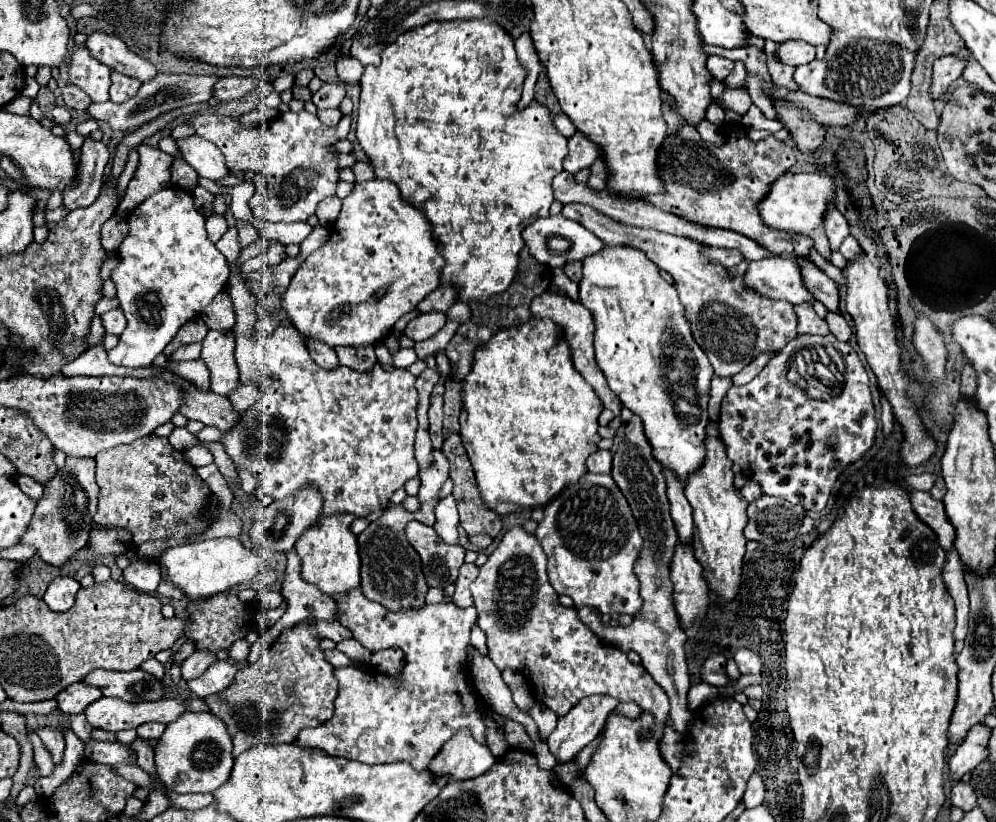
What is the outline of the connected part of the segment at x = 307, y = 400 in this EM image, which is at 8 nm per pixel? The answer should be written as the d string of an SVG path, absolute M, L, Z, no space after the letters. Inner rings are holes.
M272 284L270 294L262 296L260 302L272 312L280 314L280 324L268 338L257 338L260 348L254 348L258 370L264 377L262 398L256 382L238 384L238 388L228 396L234 412L240 414L240 420L220 438L226 454L236 464L236 468L250 472L256 478L258 486L274 500L282 500L306 486L312 486L324 498L322 512L326 516L352 514L356 518L366 518L370 512L384 510L392 494L400 486L404 486L406 480L414 478L420 472L414 460L414 434L418 428L418 390L414 384L418 376L414 376L406 368L396 366L392 370L384 370L380 362L376 362L366 374L348 370L348 366L322 370L310 358L306 340L302 338L302 334L298 334L298 330L294 330L294 324L290 322L286 310L282 310L282 294L278 292L276 284Z

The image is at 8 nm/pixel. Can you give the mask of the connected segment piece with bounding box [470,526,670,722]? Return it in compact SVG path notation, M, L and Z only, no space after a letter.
M518 526L518 528L510 528L510 530L504 534L504 538L500 540L498 548L490 554L488 562L480 568L480 574L478 574L478 578L474 580L474 584L470 586L470 590L472 590L472 596L474 596L474 608L478 610L478 626L480 626L480 628L484 630L484 634L486 634L486 640L488 640L488 656L492 658L492 662L494 662L500 670L506 670L506 668L520 670L520 672L526 676L528 682L534 682L532 688L538 690L538 702L544 704L546 708L554 710L558 716L568 714L582 698L588 698L588 696L598 694L598 696L612 696L612 698L618 698L620 702L636 702L636 704L642 708L642 712L654 714L654 718L656 718L658 722L666 722L666 720L668 720L670 700L666 698L666 692L662 690L662 686L658 686L658 682L654 682L654 678L650 678L650 672L648 672L646 668L642 668L642 664L632 664L632 662L626 658L626 654L624 654L622 650L616 650L614 646L602 642L602 640L578 618L578 614L576 614L574 608L562 606L562 604L558 602L558 594L556 594L556 590L550 586L548 576L546 576L546 554L544 554L544 550L542 550L542 546L540 546L540 542L536 540L534 534L526 532L526 530L520 528L520 526Z

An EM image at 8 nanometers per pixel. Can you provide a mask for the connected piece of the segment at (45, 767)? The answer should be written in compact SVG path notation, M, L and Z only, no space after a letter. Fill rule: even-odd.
M29 729L27 730L27 736L29 740L32 741L34 762L40 770L40 776L44 777L52 774L55 765L43 742L35 732Z

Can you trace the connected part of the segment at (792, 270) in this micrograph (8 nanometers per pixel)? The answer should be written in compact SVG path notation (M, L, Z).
M770 256L750 262L744 274L744 286L772 300L788 300L790 304L814 302L812 294L804 288L800 268L792 262L792 258Z

